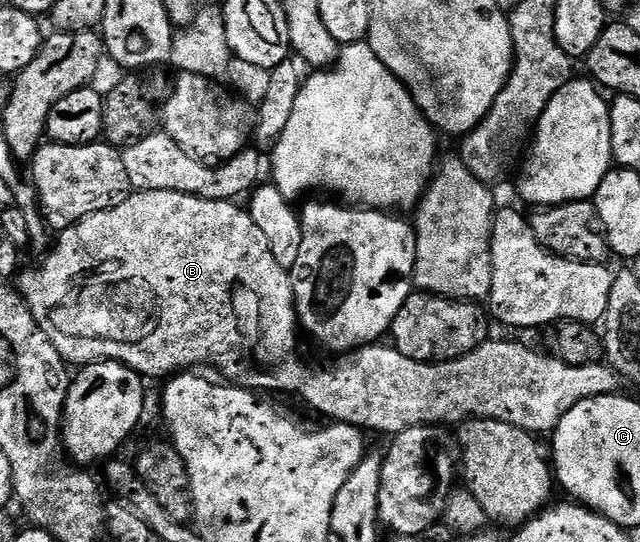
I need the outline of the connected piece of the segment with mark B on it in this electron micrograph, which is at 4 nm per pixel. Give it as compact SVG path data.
M160 190L131 193L130 198L124 200L124 204L116 204L116 208L96 212L80 220L75 226L69 226L68 229L61 231L57 235L58 243L51 248L50 255L39 264L38 270L23 269L21 271L16 282L17 289L26 301L26 307L32 312L36 324L40 324L44 336L52 340L56 352L60 352L60 356L66 359L67 363L74 365L75 362L75 367L87 366L89 362L122 362L128 368L135 370L137 374L141 374L143 379L162 378L161 380L166 380L179 372L198 368L194 366L211 366L212 369L219 370L223 374L221 377L227 383L243 386L245 390L255 392L287 390L290 394L299 394L312 409L319 410L326 420L357 426L363 432L375 430L376 433L387 434L387 436L393 436L417 426L446 428L451 425L449 422L461 424L475 418L495 418L498 422L507 422L535 436L549 435L560 424L562 417L572 408L576 408L576 404L580 404L580 400L617 394L623 389L624 379L608 364L598 362L588 364L586 367L576 367L563 362L557 356L549 358L548 355L541 354L538 350L529 350L522 342L494 342L495 340L488 340L480 348L468 352L463 358L453 358L451 362L421 362L404 356L394 349L393 345L367 344L334 360L338 362L332 363L331 366L309 366L302 359L301 352L298 351L300 327L298 313L294 307L294 286L290 283L290 272L280 268L276 256L272 256L272 248L268 248L268 240L264 232L260 232L256 220L252 220L249 209L242 207L241 210L237 205L239 203L234 200L221 202L220 200L202 199L197 198L196 195L181 194L180 191Z

